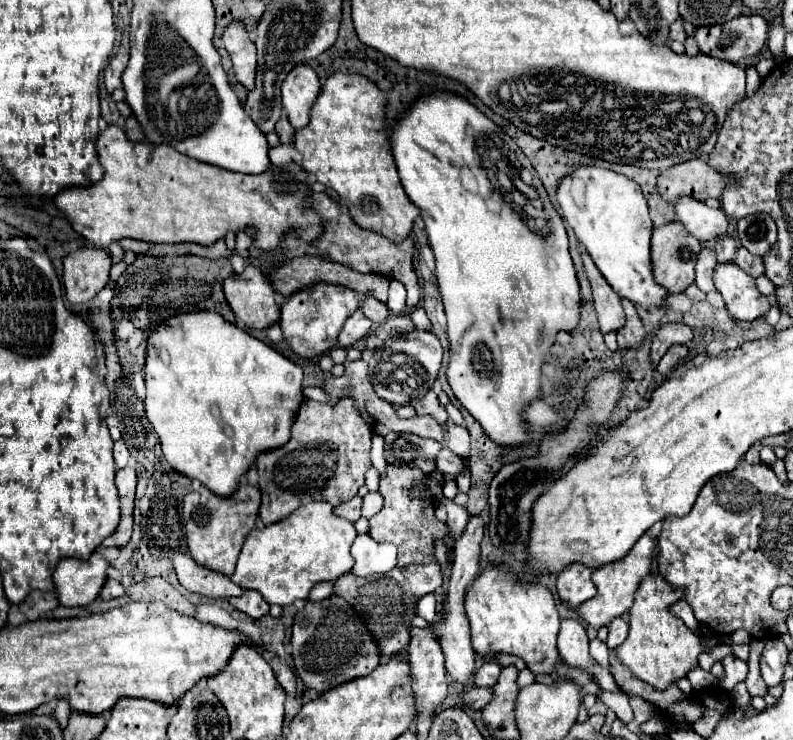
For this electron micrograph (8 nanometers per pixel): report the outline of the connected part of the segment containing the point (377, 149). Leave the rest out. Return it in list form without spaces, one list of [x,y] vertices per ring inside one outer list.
[[[333,73],[329,75],[327,83],[323,85],[313,111],[311,111],[311,121],[307,127],[299,129],[295,133],[295,149],[301,153],[301,165],[317,177],[319,183],[325,187],[331,187],[339,193],[339,197],[347,203],[351,219],[369,231],[375,231],[389,241],[401,243],[407,239],[407,235],[413,229],[413,221],[419,217],[419,209],[411,203],[407,197],[397,165],[393,159],[391,143],[389,143],[389,133],[385,125],[385,111],[387,111],[387,99],[381,93],[381,89],[369,81],[363,75],[343,75],[343,73]]]

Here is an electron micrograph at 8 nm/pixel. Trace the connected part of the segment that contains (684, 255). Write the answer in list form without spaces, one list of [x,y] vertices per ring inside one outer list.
[[[671,221],[663,227],[653,229],[651,253],[653,253],[655,281],[659,281],[659,285],[667,287],[667,291],[671,291],[671,293],[685,291],[695,281],[695,263],[697,263],[699,251],[701,251],[701,243],[691,233],[687,233],[683,223],[679,223],[679,221]]]

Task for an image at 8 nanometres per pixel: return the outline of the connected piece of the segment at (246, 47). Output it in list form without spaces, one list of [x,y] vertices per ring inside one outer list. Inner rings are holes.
[[[239,21],[231,23],[225,29],[223,43],[225,43],[227,53],[231,55],[237,79],[251,91],[255,87],[255,71],[257,71],[255,43],[249,39],[245,27]]]

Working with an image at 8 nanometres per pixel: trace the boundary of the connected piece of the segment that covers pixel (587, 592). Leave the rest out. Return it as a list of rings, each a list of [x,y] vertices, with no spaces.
[[[581,563],[569,565],[557,577],[557,593],[559,593],[561,603],[565,603],[571,609],[577,609],[583,601],[595,597],[595,585],[591,583],[591,571]]]

